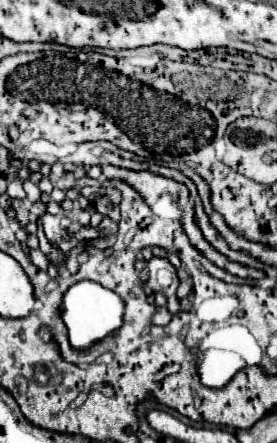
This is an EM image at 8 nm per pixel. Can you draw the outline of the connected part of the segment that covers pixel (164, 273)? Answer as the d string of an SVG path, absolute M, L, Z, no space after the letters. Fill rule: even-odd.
M151 257L147 263L147 287L153 293L165 293L165 295L175 295L179 287L179 277L177 269L169 263L167 257Z

